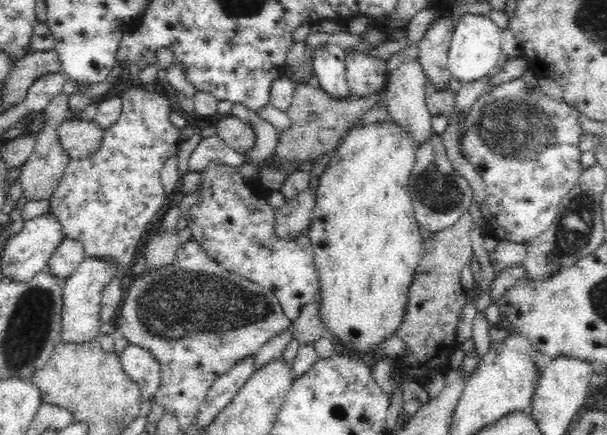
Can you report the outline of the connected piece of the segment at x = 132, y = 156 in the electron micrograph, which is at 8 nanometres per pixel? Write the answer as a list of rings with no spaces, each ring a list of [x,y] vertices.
[[[136,84],[135,88],[126,89],[121,95],[123,109],[119,119],[113,125],[105,128],[101,147],[97,153],[85,159],[71,159],[61,183],[51,195],[51,214],[57,216],[64,231],[64,238],[79,241],[84,246],[86,255],[114,261],[120,268],[116,277],[102,296],[101,324],[114,322],[124,297],[121,280],[130,275],[131,261],[137,253],[137,245],[144,237],[146,226],[155,219],[167,193],[161,183],[160,173],[163,164],[169,157],[178,155],[181,145],[181,130],[169,122],[169,101],[161,93],[148,92],[146,86]]]

